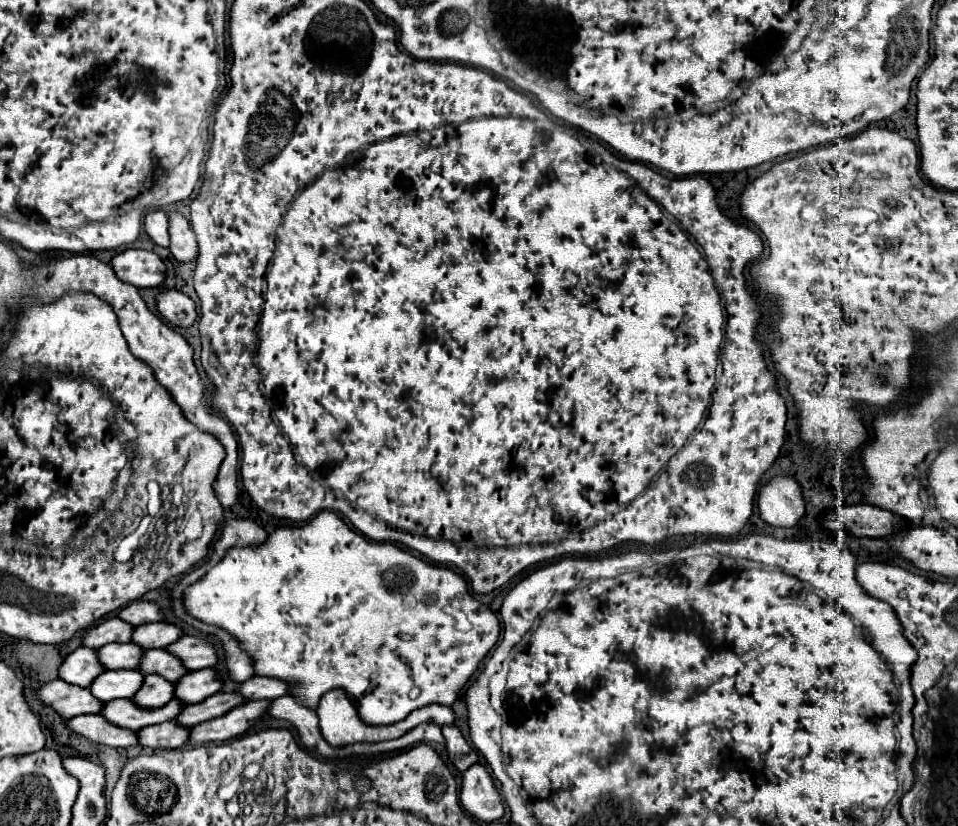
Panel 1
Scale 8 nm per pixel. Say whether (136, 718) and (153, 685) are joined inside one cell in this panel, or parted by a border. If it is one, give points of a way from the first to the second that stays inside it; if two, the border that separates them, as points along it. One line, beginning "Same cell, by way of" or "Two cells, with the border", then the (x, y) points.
Two cells, with the border (131, 699), (134, 705), (137, 705), (142, 709), (161, 709), (162, 707), (164, 707), (164, 705), (167, 705), (171, 700), (174, 700), (175, 698)

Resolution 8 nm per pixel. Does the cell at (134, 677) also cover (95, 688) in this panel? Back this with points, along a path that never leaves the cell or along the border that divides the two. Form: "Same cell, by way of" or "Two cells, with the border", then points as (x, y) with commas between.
Same cell, by way of (114, 687)

